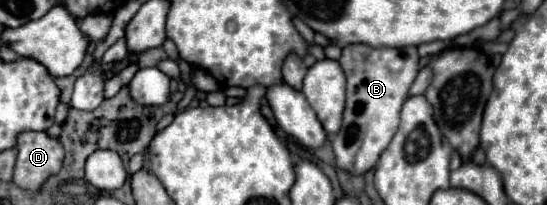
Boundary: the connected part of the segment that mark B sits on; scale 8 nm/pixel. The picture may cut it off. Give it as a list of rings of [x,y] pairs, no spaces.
[[[347,45],[343,47],[339,63],[347,77],[347,105],[343,113],[343,127],[331,137],[331,147],[339,169],[349,175],[363,175],[377,165],[381,151],[389,145],[395,129],[399,127],[399,111],[407,99],[411,81],[417,77],[419,55],[415,47],[371,49],[369,45]]]

